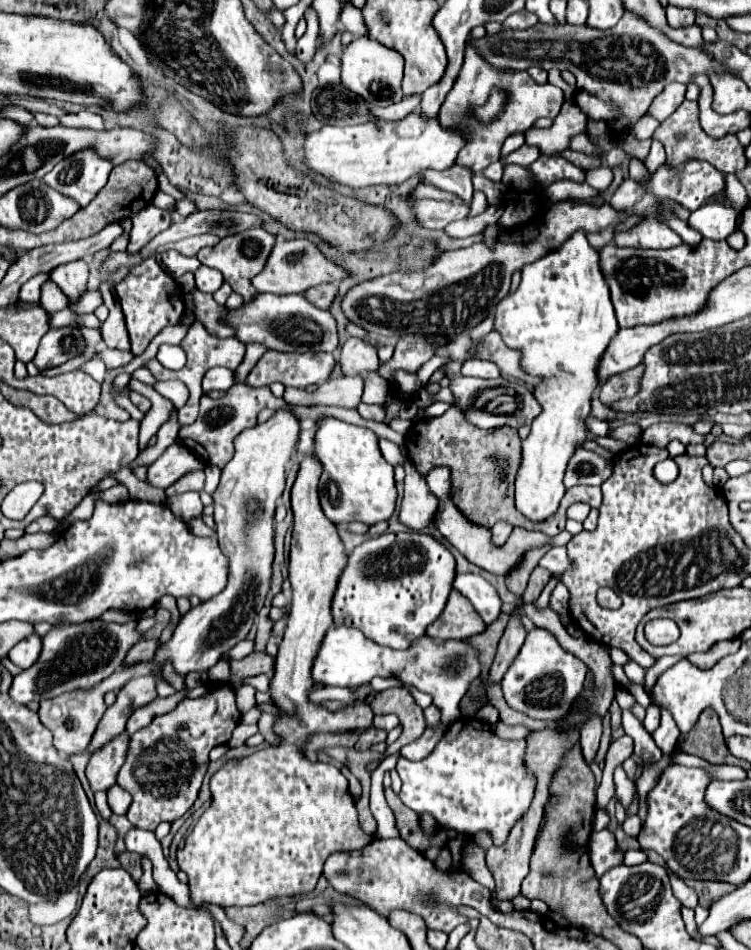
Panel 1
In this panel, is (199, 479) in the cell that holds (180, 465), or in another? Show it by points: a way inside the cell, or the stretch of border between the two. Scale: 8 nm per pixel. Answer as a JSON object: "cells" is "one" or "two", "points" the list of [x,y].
{"cells":"two","points":[[165,490],[173,485],[173,483],[176,483],[181,477],[187,475],[187,473],[204,470]]}

